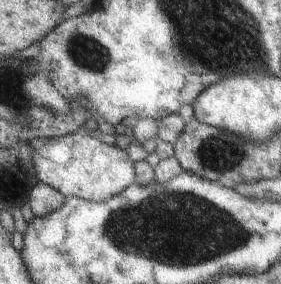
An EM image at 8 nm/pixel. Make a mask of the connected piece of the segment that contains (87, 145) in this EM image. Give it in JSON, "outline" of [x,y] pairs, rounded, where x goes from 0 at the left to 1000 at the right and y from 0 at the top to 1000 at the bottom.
{"outline":[[[256,465],[117,504],[128,511],[117,542],[128,620],[235,697],[270,694],[363,711],[480,641],[480,570],[463,560],[448,525],[416,507],[370,504],[320,468]]]}

